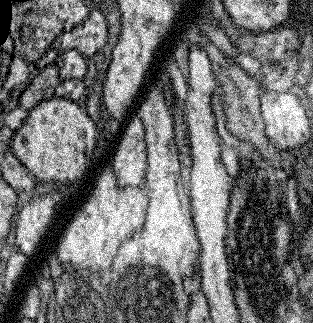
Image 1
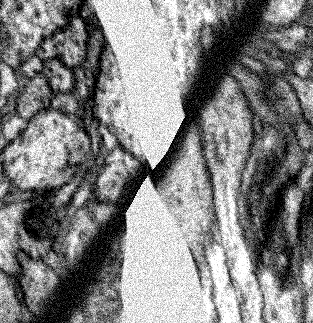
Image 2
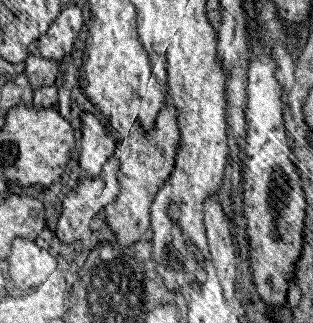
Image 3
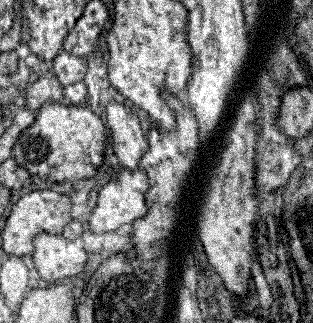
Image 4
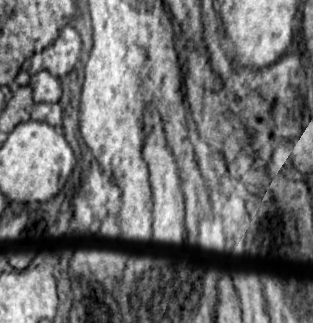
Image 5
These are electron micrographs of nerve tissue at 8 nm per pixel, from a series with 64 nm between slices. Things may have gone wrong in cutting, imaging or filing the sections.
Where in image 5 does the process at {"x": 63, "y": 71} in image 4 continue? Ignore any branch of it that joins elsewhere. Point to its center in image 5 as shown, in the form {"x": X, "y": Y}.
{"x": 47, "y": 89}

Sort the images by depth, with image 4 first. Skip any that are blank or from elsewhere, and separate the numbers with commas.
4, 3, 2, 1, 5

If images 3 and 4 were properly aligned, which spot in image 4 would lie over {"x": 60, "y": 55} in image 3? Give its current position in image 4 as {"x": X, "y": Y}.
{"x": 88, "y": 49}

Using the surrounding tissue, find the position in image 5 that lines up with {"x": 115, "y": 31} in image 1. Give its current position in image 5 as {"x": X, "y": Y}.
{"x": 86, "y": 46}

